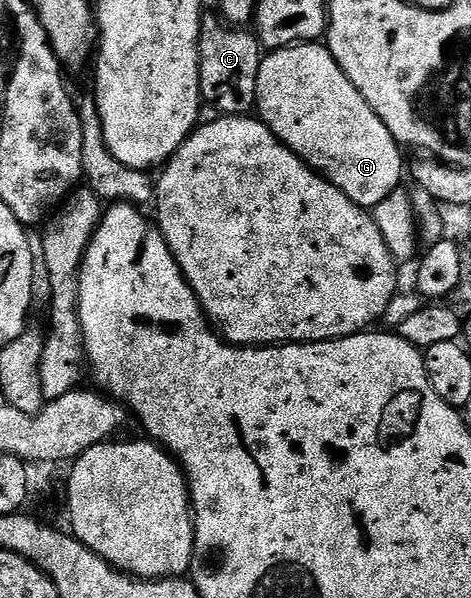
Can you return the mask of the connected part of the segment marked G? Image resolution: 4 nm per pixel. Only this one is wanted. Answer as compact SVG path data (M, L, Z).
M306 42L286 46L266 53L261 60L259 80L257 81L257 105L260 121L269 127L270 132L286 148L297 154L309 169L326 178L335 188L339 188L357 206L372 208L378 206L393 190L402 185L401 153L402 147L391 136L387 124L363 100L363 96L347 80L343 68L331 56L328 45Z

